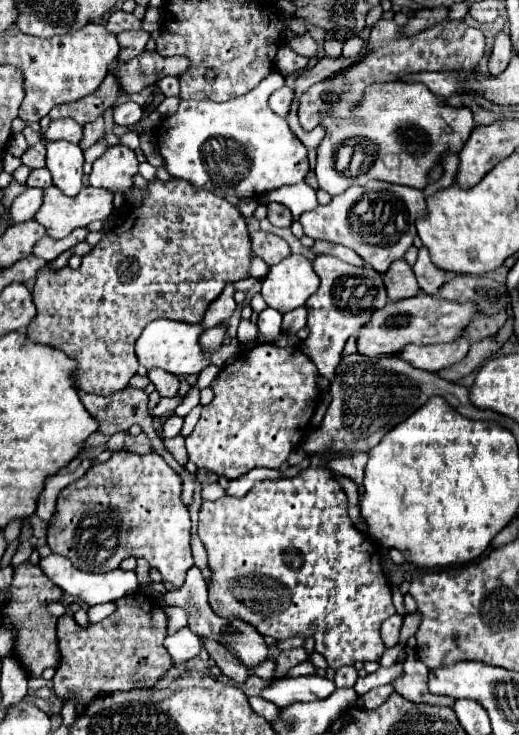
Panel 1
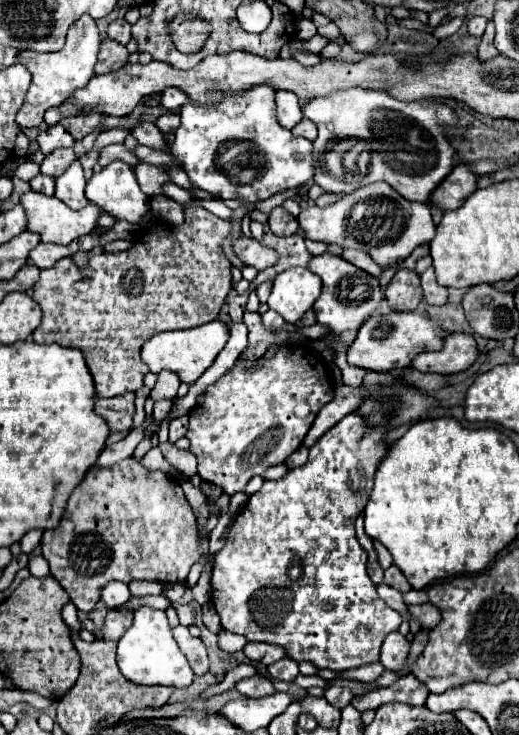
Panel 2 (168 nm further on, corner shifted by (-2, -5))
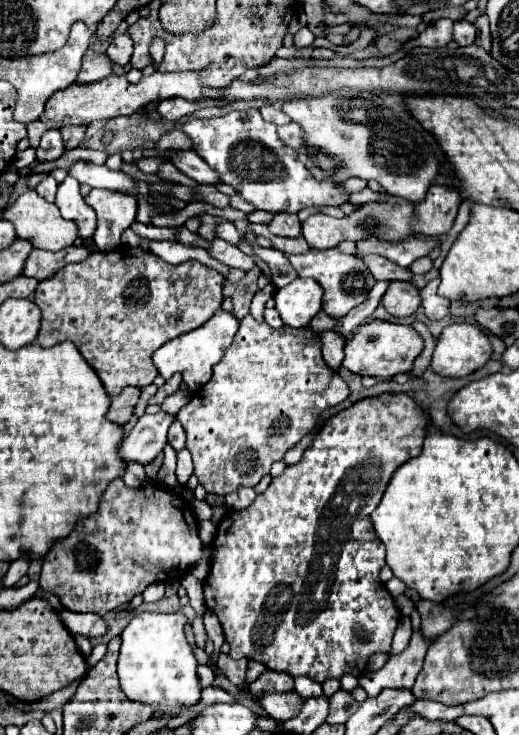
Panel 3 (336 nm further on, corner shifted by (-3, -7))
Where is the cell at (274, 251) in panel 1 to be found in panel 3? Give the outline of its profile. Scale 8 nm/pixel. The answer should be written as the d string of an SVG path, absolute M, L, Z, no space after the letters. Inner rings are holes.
M213 238L211 246L207 250L217 262L225 264L227 268L241 268L241 270L251 270L255 266L253 258L243 254L237 246L221 240L221 238Z

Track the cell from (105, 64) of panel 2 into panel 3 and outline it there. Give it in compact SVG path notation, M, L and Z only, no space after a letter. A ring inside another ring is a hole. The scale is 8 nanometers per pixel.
M87 50L85 58L83 58L83 66L79 70L79 78L75 82L89 84L95 80L103 80L111 74L111 66L113 66L113 62L105 54L95 54L95 52Z

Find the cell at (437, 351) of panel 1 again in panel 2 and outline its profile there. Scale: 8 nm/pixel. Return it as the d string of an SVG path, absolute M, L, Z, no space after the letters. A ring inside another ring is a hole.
M454 332L446 336L444 348L438 352L422 352L412 360L412 368L420 372L456 374L470 368L478 358L478 346L470 334Z

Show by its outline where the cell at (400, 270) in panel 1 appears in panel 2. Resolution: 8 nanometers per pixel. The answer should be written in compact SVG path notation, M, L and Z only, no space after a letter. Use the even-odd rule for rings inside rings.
M398 268L390 284L386 286L386 300L392 310L398 312L416 310L418 302L422 300L420 276L408 268Z

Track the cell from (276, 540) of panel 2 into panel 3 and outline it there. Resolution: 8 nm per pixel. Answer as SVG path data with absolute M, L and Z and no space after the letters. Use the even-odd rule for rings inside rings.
M385 392L379 396L363 398L363 400L355 402L353 406L349 406L347 410L331 416L323 424L323 428L315 434L315 438L313 438L311 446L305 450L303 458L295 466L287 466L281 476L273 478L269 488L263 494L259 494L249 508L231 510L225 514L225 518L217 526L217 534L213 540L211 572L203 580L203 592L205 592L207 610L211 610L219 616L225 640L229 642L229 648L231 648L229 656L233 660L241 660L241 658L255 660L255 662L265 664L265 668L269 668L269 670L285 672L285 674L291 674L293 678L309 676L311 680L323 684L325 680L341 678L343 674L351 674L351 676L359 678L367 670L367 662L369 662L371 654L391 650L391 640L393 640L393 634L395 634L401 614L395 608L395 602L393 602L391 594L387 592L387 588L379 582L379 570L385 566L385 546L383 546L383 542L379 542L377 534L373 532L369 516L381 502L381 496L383 496L393 472L399 468L399 464L421 454L423 440L427 436L427 424L429 424L429 418L423 414L423 408L413 398L409 398L409 394L405 394L405 392L399 392L399 394ZM353 626L361 626L369 634L369 640L359 640L353 634Z

